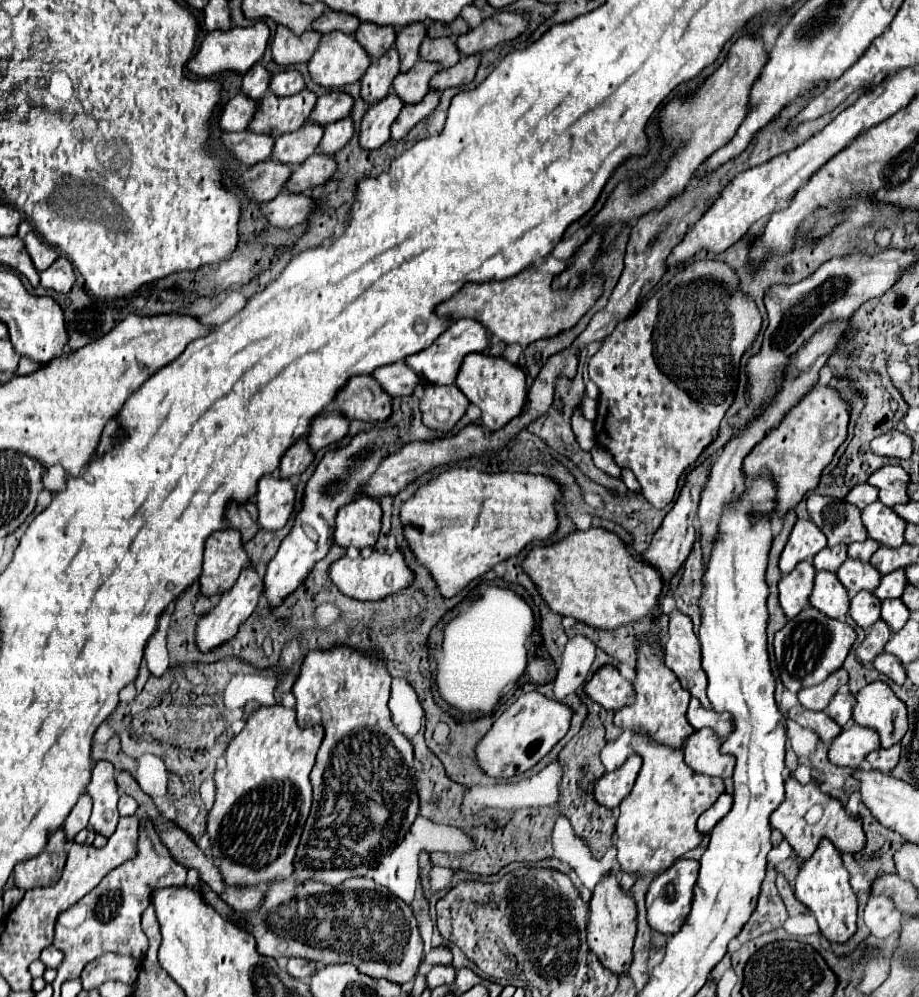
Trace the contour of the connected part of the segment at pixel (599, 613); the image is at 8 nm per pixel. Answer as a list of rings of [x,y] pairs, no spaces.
[[[601,527],[575,531],[553,545],[533,547],[523,561],[523,569],[553,611],[599,629],[613,629],[651,617],[665,587],[657,567],[633,553],[617,533]]]

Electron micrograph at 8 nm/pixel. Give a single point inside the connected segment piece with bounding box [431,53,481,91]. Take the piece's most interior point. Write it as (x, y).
(463, 73)

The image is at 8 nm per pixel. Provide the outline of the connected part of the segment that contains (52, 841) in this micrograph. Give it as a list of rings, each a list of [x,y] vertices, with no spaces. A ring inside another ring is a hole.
[[[63,829],[55,831],[49,837],[49,843],[45,847],[43,853],[39,853],[33,859],[27,859],[23,863],[19,863],[13,869],[13,877],[15,877],[15,887],[29,891],[35,887],[51,887],[59,881],[63,865],[65,865],[65,833]]]

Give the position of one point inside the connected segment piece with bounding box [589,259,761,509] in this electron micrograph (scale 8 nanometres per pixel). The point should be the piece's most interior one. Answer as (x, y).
(667, 375)

